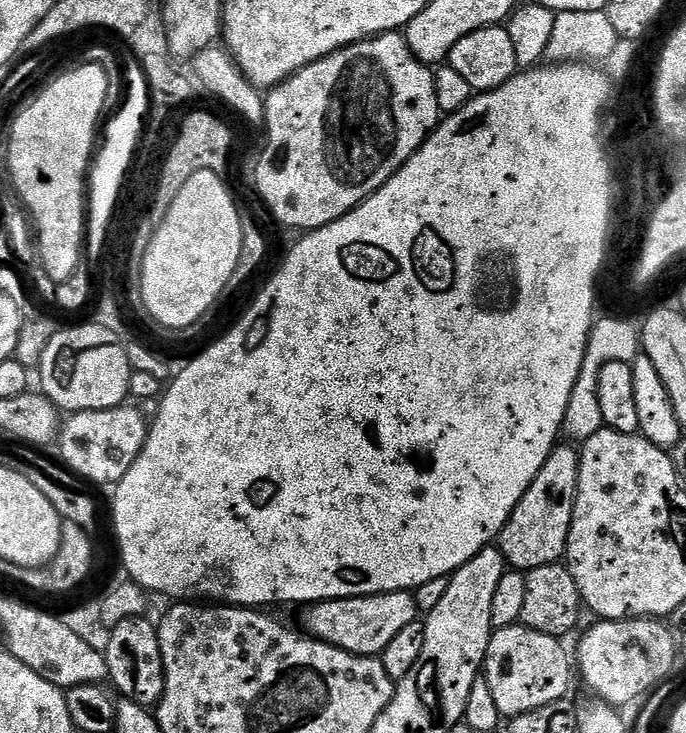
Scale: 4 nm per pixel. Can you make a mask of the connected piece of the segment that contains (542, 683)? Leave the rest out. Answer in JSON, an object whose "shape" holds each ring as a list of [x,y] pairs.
{"shape":[[[523,626],[493,631],[484,659],[482,679],[490,686],[490,694],[494,694],[501,717],[521,716],[530,710],[538,710],[538,706],[550,706],[550,702],[558,702],[569,695],[574,664],[570,652],[560,644],[563,643],[555,636]]]}

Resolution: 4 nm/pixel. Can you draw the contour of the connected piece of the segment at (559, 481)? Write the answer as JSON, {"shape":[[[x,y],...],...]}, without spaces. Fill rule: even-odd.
{"shape":[[[575,447],[552,449],[548,461],[510,514],[498,537],[500,553],[513,569],[526,574],[531,568],[557,563],[567,553],[579,473],[580,458]]]}

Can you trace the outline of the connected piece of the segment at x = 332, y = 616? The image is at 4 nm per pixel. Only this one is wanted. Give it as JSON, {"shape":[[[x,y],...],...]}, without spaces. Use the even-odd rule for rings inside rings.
{"shape":[[[411,591],[402,592],[380,592],[377,596],[352,596],[348,600],[323,600],[317,604],[307,605],[303,609],[304,624],[302,628],[307,635],[332,644],[336,648],[341,648],[347,652],[353,652],[355,656],[375,656],[379,657],[381,652],[390,646],[394,634],[402,630],[402,626],[410,626],[417,623],[418,609],[415,595]]]}

